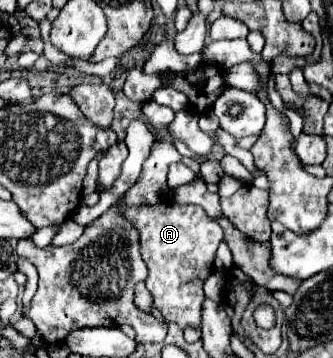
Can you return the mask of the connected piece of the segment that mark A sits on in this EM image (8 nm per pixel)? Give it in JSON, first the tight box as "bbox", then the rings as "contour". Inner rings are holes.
{"bbox":[113,195,223,327],"contour":[[[123,195],[113,203],[121,215],[135,225],[141,241],[141,257],[149,269],[147,289],[153,295],[155,307],[167,321],[175,321],[181,327],[201,323],[203,283],[213,273],[213,259],[217,245],[223,239],[221,225],[211,219],[201,205],[181,205],[167,197],[155,205],[125,207]]]}

